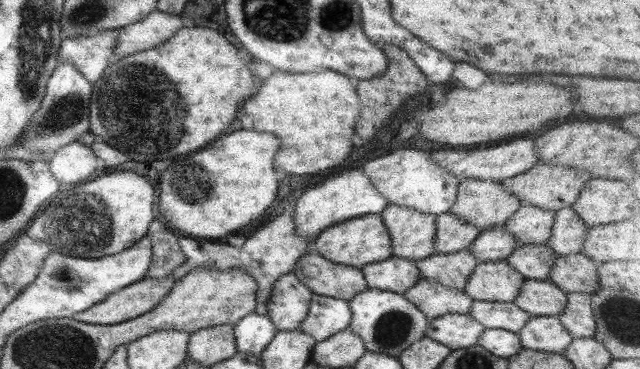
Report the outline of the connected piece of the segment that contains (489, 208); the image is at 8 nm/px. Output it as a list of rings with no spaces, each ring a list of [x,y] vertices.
[[[460,179],[449,213],[479,230],[502,226],[521,202],[497,181]]]

